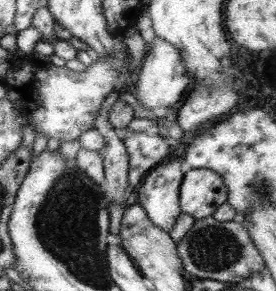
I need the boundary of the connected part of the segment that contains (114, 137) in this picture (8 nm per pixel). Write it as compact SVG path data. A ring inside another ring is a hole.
M112 90L100 106L100 113L96 115L92 129L104 136L106 145L97 150L103 160L104 183L102 190L106 196L110 196L113 205L125 204L126 189L128 188L127 170L128 153L124 149L124 143L120 140L118 132L108 122L108 109L118 100L117 92Z

